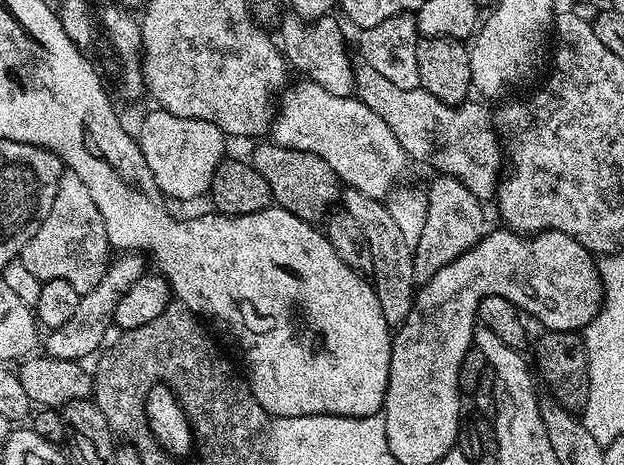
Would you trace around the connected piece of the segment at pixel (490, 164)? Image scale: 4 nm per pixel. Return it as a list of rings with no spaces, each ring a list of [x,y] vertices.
[[[366,63],[355,65],[355,93],[359,100],[365,103],[365,107],[373,111],[373,115],[381,115],[381,119],[385,119],[389,131],[397,135],[397,143],[401,143],[401,147],[412,162],[420,161],[421,164],[435,169],[431,171],[444,177],[455,177],[461,183],[465,183],[469,191],[473,191],[478,201],[487,203],[490,202],[490,197],[492,200],[496,196],[497,186],[501,180],[501,172],[499,173],[501,137],[497,132],[493,113],[490,113],[485,106],[478,105],[483,103],[468,99],[461,105],[446,105],[441,103],[441,99],[429,95],[421,87],[418,89],[396,87],[394,83],[389,83],[389,79],[385,79],[385,75],[373,71],[373,67],[369,67]]]

